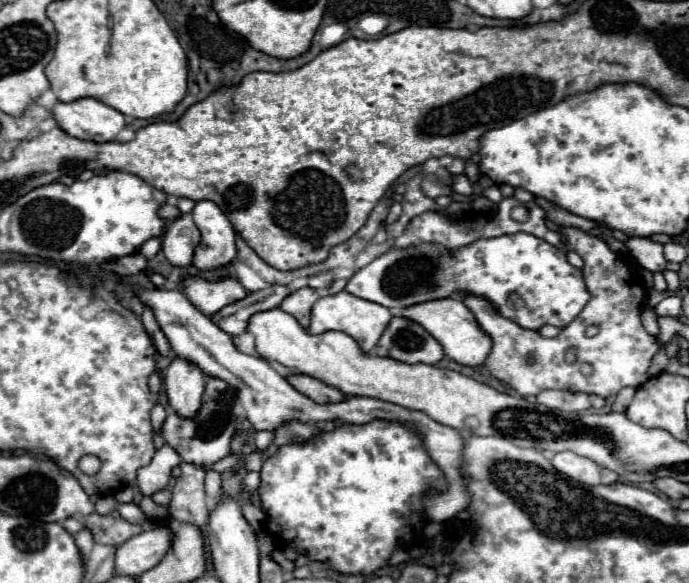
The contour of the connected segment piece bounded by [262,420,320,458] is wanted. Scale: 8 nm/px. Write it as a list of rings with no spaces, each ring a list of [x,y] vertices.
[[[288,422],[288,424],[282,424],[280,428],[274,430],[274,442],[270,444],[270,448],[266,452],[262,452],[262,458],[268,458],[272,456],[282,444],[292,444],[292,442],[306,442],[310,440],[318,430],[316,424],[302,424],[302,422]]]

